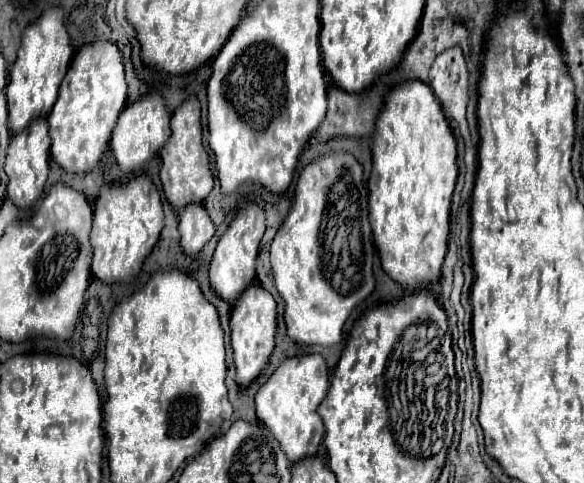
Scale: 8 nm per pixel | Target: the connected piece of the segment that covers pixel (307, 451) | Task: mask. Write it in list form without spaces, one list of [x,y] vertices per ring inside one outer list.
[[[308,354],[284,358],[280,366],[272,372],[272,376],[256,392],[254,402],[258,420],[270,432],[274,432],[274,438],[282,444],[282,450],[286,452],[286,456],[290,456],[292,464],[306,456],[314,456],[322,442],[324,424],[318,414],[318,404],[324,400],[328,384],[330,380],[326,360],[320,354]]]

